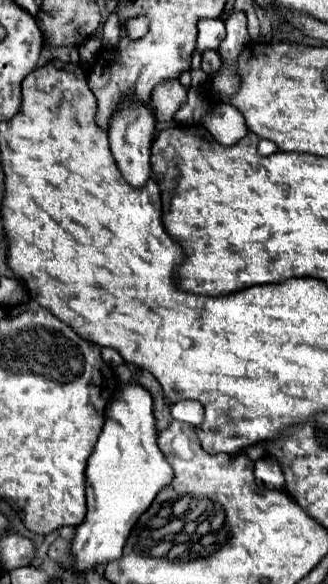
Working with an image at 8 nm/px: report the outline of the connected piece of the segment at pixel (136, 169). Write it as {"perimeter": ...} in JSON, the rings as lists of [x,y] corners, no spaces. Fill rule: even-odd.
{"perimeter":[[[141,105],[123,107],[121,111],[117,111],[113,115],[111,125],[109,125],[111,153],[117,161],[121,175],[135,189],[141,189],[151,177],[151,163],[149,163],[151,151],[149,149],[151,149],[151,143],[153,143],[153,133],[155,133],[155,115],[149,107],[141,107]]]}

